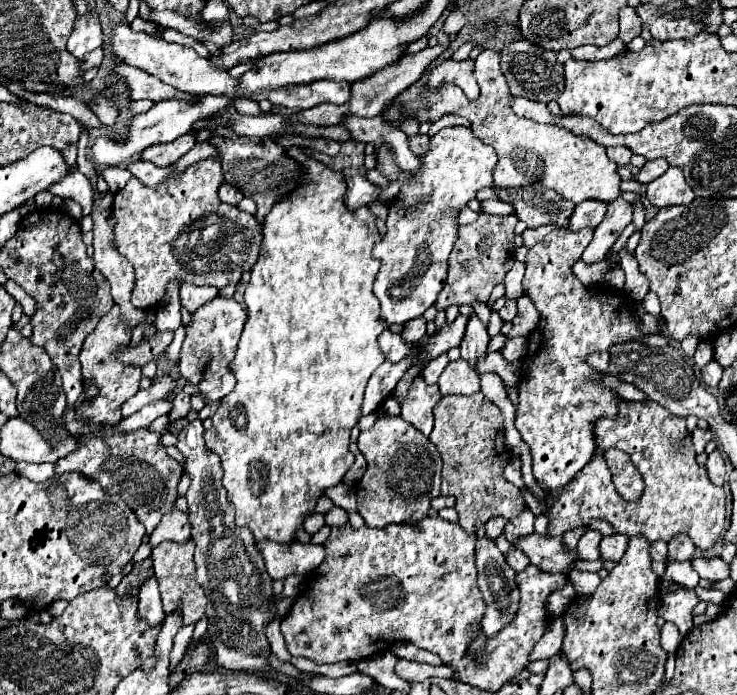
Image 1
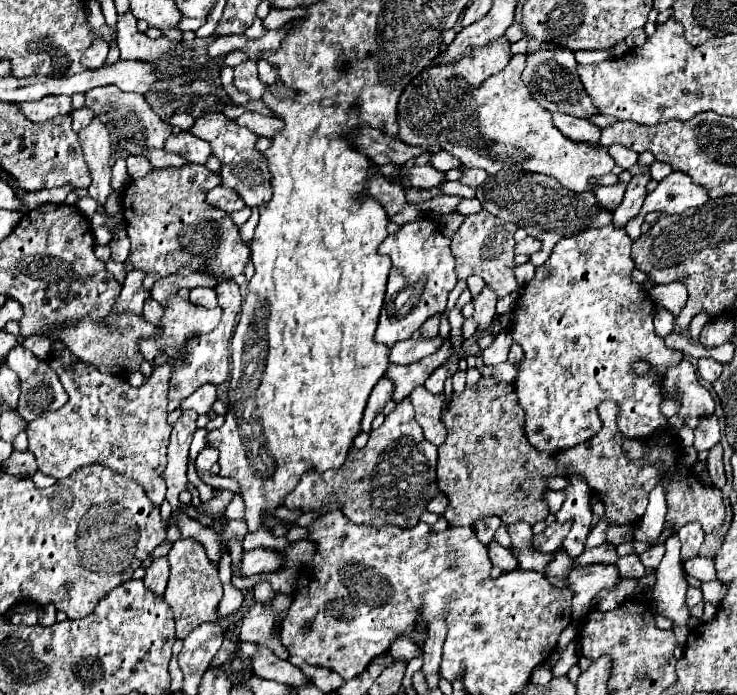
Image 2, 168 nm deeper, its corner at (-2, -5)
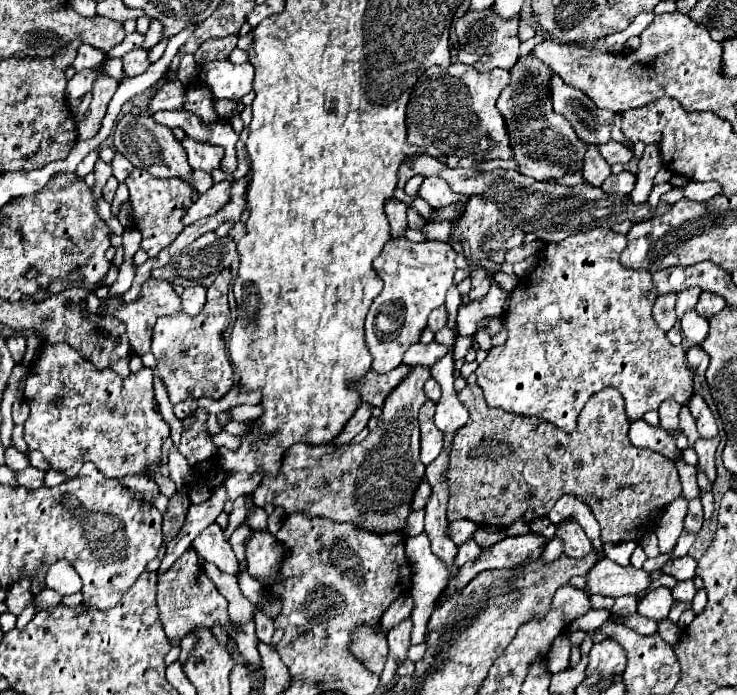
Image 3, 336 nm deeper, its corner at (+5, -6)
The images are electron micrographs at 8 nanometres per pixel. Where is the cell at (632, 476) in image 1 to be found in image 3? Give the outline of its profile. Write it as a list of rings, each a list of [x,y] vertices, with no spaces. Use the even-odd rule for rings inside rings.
[[[476,383],[458,391],[458,399],[468,409],[470,417],[468,423],[462,425],[452,439],[446,471],[450,489],[446,511],[448,521],[470,519],[474,523],[494,527],[510,527],[516,521],[530,523],[536,517],[548,515],[548,507],[554,507],[554,503],[564,493],[572,493],[588,507],[592,507],[592,513],[600,523],[600,541],[606,545],[620,541],[640,541],[642,535],[656,527],[656,519],[664,505],[680,497],[676,465],[652,449],[640,449],[630,443],[630,423],[624,413],[624,399],[616,389],[602,389],[588,399],[580,413],[578,429],[572,435],[564,435],[564,431],[556,431],[556,427],[550,423],[540,423],[540,419],[490,407]]]

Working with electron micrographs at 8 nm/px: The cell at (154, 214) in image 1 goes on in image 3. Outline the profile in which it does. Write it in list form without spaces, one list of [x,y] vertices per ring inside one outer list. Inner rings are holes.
[[[134,169],[126,185],[130,189],[130,205],[132,205],[132,223],[142,233],[142,249],[148,253],[150,259],[154,259],[166,245],[170,245],[178,233],[184,229],[182,217],[192,205],[192,189],[182,179],[156,179],[148,171]],[[158,219],[158,229],[156,229]]]

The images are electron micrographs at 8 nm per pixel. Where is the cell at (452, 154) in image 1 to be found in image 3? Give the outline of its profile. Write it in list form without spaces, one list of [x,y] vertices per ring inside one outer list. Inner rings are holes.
[[[392,237],[382,247],[382,253],[374,259],[374,269],[382,277],[384,289],[374,299],[366,317],[366,347],[374,357],[372,369],[388,373],[402,363],[404,347],[418,341],[432,309],[444,305],[446,291],[456,273],[454,259],[452,245],[440,241],[414,243],[406,237]]]

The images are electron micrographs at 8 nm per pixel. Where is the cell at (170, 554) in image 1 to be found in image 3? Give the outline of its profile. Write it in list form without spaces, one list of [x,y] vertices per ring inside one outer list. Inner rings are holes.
[[[192,547],[174,563],[172,569],[168,569],[164,575],[158,577],[156,601],[158,601],[158,609],[160,609],[160,621],[162,621],[166,637],[170,641],[182,639],[188,631],[192,631],[192,627],[208,627],[210,629],[210,623],[218,623],[230,637],[234,635],[234,631],[238,631],[230,623],[230,617],[226,611],[226,607],[228,607],[226,599],[218,593],[214,583],[208,579],[208,575],[200,567],[198,555]]]

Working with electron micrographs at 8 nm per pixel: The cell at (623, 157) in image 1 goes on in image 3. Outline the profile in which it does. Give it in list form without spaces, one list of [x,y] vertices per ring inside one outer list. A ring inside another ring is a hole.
[[[608,141],[608,143],[600,145],[598,149],[600,149],[600,155],[602,155],[610,165],[614,165],[614,163],[626,165],[626,163],[632,159],[632,155],[634,155],[634,153],[630,151],[630,147],[622,145],[622,143],[616,143],[616,141]]]

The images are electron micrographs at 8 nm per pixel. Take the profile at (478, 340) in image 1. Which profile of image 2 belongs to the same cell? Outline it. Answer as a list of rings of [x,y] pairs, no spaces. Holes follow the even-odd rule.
[[[485,286],[475,298],[473,298],[473,304],[475,304],[475,322],[479,326],[479,332],[485,332],[489,328],[489,324],[493,322],[493,316],[495,316],[495,304],[497,304],[497,298],[495,298],[495,292]]]

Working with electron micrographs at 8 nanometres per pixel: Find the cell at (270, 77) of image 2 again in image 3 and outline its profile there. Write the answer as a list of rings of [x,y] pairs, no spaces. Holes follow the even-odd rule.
[[[228,59],[210,61],[202,65],[198,79],[212,91],[216,99],[240,101],[240,97],[252,91],[254,67],[250,63],[232,65]]]

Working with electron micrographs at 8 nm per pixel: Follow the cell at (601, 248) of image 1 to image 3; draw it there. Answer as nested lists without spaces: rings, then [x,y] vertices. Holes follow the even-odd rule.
[[[646,145],[646,151],[644,151],[644,155],[638,163],[638,171],[636,171],[636,185],[630,193],[630,201],[634,205],[648,201],[648,195],[652,191],[652,179],[660,169],[662,169],[662,163],[660,163],[660,155],[658,155],[656,147]]]

